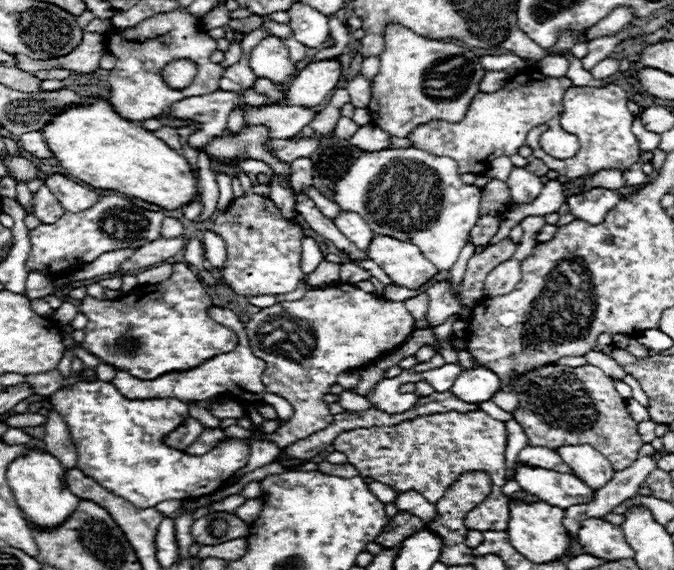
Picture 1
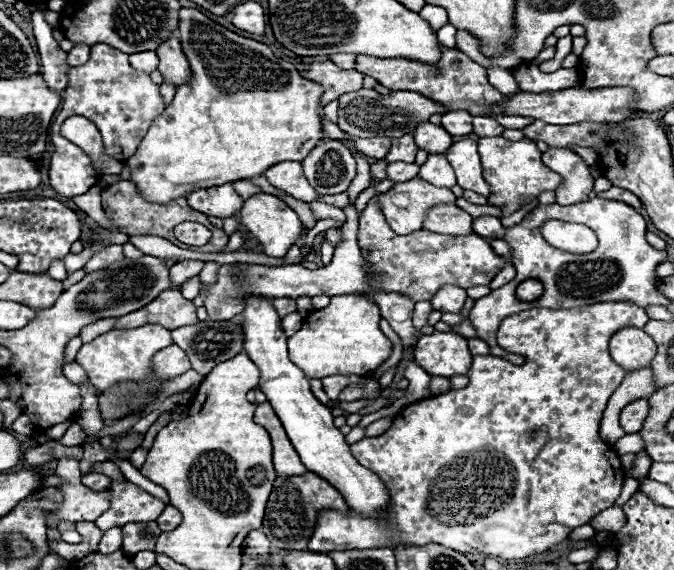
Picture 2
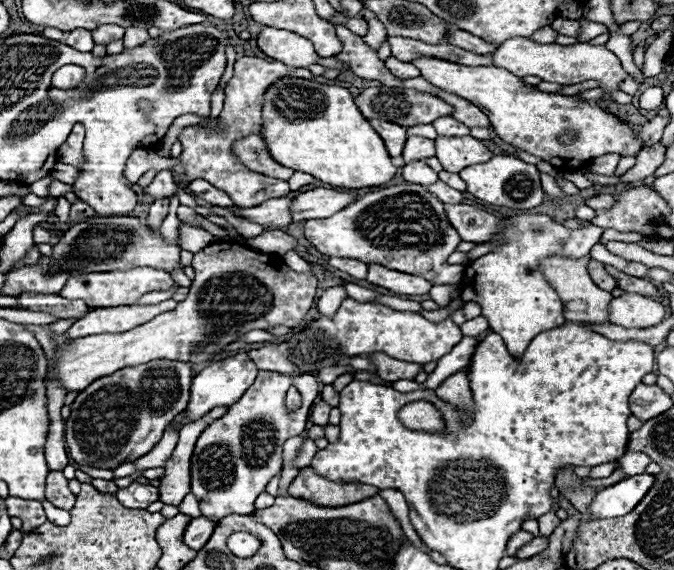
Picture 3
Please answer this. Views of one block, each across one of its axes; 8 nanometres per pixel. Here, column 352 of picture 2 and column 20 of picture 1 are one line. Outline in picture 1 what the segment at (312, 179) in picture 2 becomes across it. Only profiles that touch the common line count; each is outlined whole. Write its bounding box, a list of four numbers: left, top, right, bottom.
[6,156,38,182]

